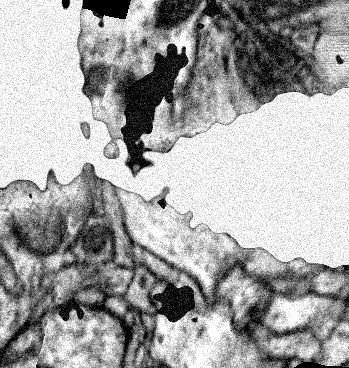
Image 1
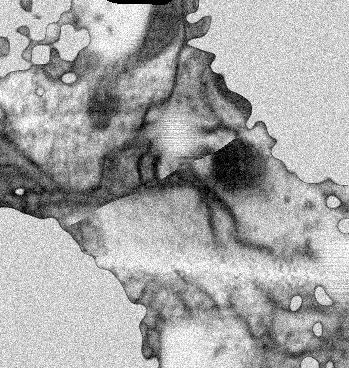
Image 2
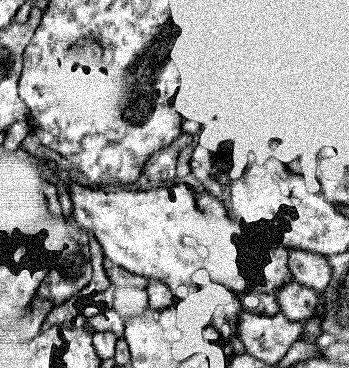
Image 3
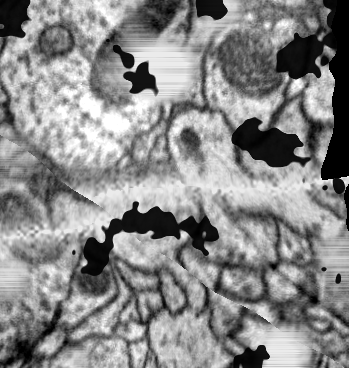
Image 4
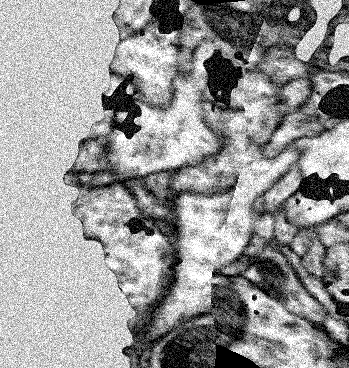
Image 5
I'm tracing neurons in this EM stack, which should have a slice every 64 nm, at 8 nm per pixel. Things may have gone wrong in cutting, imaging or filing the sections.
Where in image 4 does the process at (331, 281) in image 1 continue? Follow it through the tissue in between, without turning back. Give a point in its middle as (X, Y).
(286, 281)

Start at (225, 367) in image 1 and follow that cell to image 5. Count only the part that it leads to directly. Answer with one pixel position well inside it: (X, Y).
(346, 163)

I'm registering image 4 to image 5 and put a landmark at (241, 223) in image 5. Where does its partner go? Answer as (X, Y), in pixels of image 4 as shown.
(134, 248)

